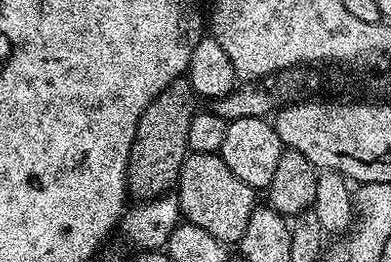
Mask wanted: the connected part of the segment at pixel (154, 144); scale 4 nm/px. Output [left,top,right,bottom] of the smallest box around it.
[127,77,197,200]

